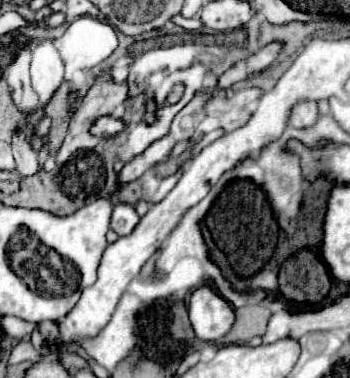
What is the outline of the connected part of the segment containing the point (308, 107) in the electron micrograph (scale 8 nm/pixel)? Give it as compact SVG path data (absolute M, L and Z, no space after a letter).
M300 102L290 112L290 126L294 126L294 128L310 128L310 126L316 124L318 116L320 116L320 112L318 112L316 102Z

